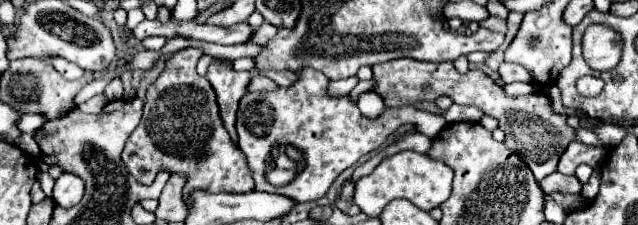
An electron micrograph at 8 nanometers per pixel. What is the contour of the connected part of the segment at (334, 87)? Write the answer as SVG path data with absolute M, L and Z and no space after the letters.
M352 76L352 78L348 78L348 80L332 80L332 82L328 84L326 92L330 94L330 98L342 98L342 96L346 96L356 84L358 84L358 78L356 78L356 76Z

